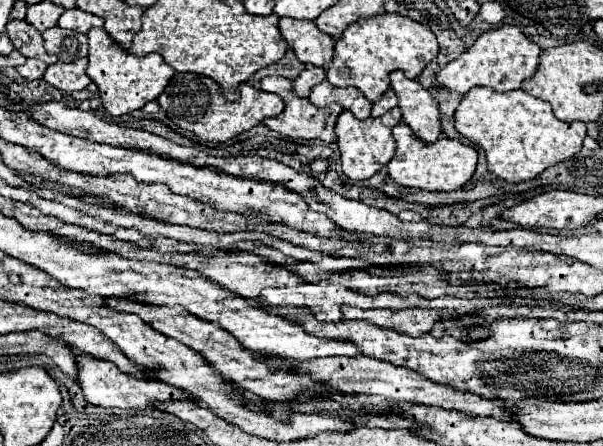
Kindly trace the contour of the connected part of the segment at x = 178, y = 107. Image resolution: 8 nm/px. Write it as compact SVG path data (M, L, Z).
M177 73L169 81L169 85L159 95L157 101L167 111L167 117L179 129L191 131L199 139L211 141L211 143L223 143L223 141L243 133L243 131L249 131L251 127L259 125L263 119L277 117L285 109L285 103L279 95L265 93L261 89L255 89L255 87L247 85L247 83L241 85L239 101L227 103L219 93L219 85L213 79L201 77L197 73Z

